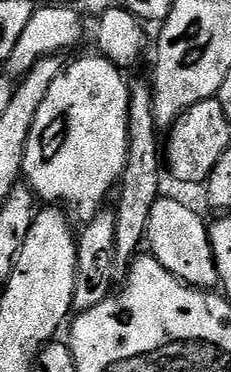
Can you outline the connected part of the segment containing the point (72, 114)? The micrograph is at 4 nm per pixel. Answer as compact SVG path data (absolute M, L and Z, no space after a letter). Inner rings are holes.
M92 54L93 56L85 56L82 60L77 60L74 64L66 63L61 69L59 78L55 78L55 82L51 82L51 90L47 90L47 98L43 98L43 106L39 106L39 114L35 114L35 122L31 126L31 134L27 138L27 146L25 147L25 157L23 158L23 166L21 167L24 179L27 181L31 191L35 193L38 201L44 202L49 206L66 206L70 204L73 207L72 215L78 216L81 222L88 222L97 217L97 213L102 211L105 199L109 196L109 191L118 187L121 175L125 169L127 162L127 150L129 149L129 98L131 89L125 85L122 69L111 61L106 60L100 54Z

